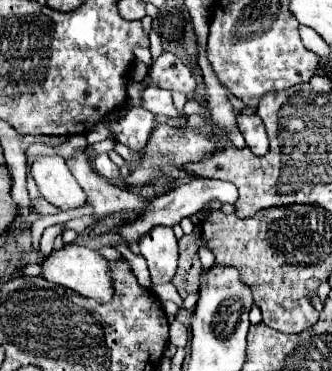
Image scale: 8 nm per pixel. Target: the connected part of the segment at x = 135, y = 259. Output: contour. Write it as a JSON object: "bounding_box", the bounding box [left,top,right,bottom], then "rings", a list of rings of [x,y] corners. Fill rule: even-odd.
{"bounding_box":[117,246,151,288],"rings":[[[117,246],[117,250],[127,258],[127,262],[131,264],[131,268],[133,268],[133,274],[137,276],[137,280],[139,280],[139,284],[143,286],[143,288],[151,288],[151,280],[149,280],[149,270],[147,270],[147,262],[141,258],[141,254],[135,254],[135,252],[131,252],[129,248],[125,248],[125,246]]]}

